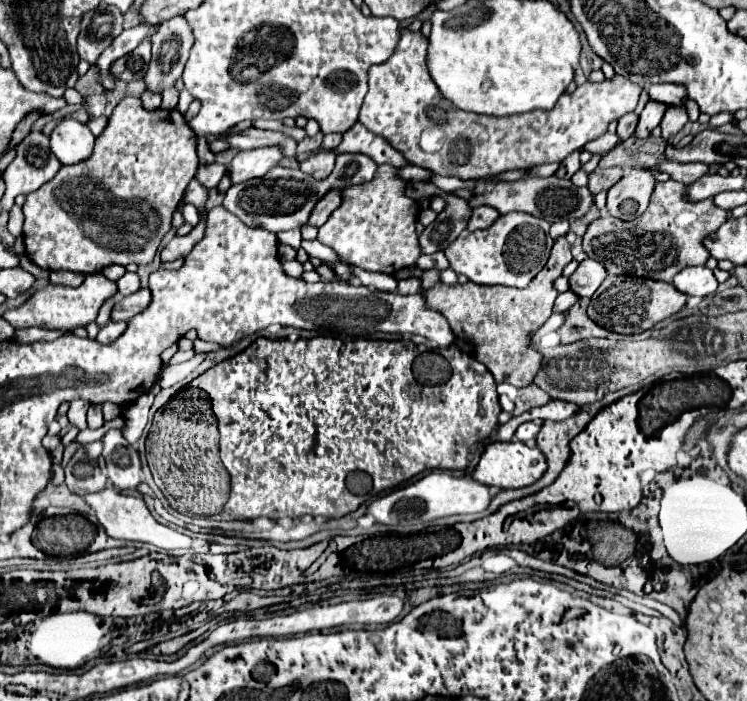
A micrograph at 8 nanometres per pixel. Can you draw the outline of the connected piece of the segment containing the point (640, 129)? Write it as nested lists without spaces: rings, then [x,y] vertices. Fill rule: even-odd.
[[[649,101],[649,103],[645,105],[641,117],[639,117],[639,125],[637,125],[635,135],[641,137],[641,139],[649,137],[649,133],[651,133],[651,131],[661,123],[661,119],[663,119],[663,115],[665,115],[667,109],[669,109],[669,105],[665,105],[665,103]]]

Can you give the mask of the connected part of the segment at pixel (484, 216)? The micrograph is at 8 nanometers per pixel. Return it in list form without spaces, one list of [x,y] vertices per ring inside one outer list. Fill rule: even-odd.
[[[481,205],[481,207],[475,207],[473,209],[473,215],[469,219],[469,231],[477,231],[477,229],[487,229],[495,223],[495,219],[499,219],[499,211],[495,207],[489,207],[489,205]]]

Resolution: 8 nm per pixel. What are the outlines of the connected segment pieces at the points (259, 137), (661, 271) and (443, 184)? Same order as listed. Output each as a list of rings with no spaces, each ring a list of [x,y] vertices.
[[[255,127],[243,129],[239,133],[225,133],[223,141],[235,149],[257,149],[257,147],[267,147],[267,145],[279,145],[287,157],[293,157],[295,147],[297,147],[297,143],[283,133],[263,131],[263,129],[255,129]]]
[[[679,181],[657,183],[647,211],[633,219],[621,221],[611,215],[593,221],[583,237],[583,251],[589,259],[599,261],[609,275],[637,275],[659,281],[673,281],[673,277],[689,265],[705,265],[711,257],[705,247],[705,239],[713,235],[729,213],[719,209],[713,199],[689,201],[685,197],[685,185]]]
[[[435,175],[431,179],[431,183],[435,183],[439,189],[443,191],[457,191],[457,189],[473,189],[477,185],[477,181],[463,181],[463,179],[457,179],[457,177],[441,177],[441,175]]]

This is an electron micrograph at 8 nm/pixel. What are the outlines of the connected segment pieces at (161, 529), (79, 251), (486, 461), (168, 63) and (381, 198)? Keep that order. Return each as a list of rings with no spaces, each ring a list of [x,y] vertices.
[[[105,487],[103,491],[89,493],[83,497],[93,509],[99,519],[99,523],[105,527],[107,535],[113,539],[125,539],[125,541],[141,541],[141,543],[151,543],[159,549],[165,551],[175,551],[175,549],[189,549],[191,547],[191,537],[185,533],[179,533],[159,521],[153,519],[151,511],[147,509],[145,501],[141,497],[127,497],[113,487]]]
[[[125,97],[109,117],[107,129],[97,137],[95,149],[89,159],[77,165],[65,165],[33,195],[27,195],[23,205],[25,225],[25,253],[27,257],[47,271],[75,271],[99,273],[107,265],[149,265],[161,239],[171,231],[171,219],[183,201],[189,181],[195,177],[199,159],[195,151],[197,137],[187,125],[183,115],[175,109],[145,111],[141,99]]]
[[[521,441],[515,443],[491,443],[487,447],[487,451],[481,455],[475,471],[473,471],[473,479],[487,485],[487,487],[499,487],[499,489],[515,489],[515,487],[527,487],[531,483],[535,483],[543,473],[545,473],[545,457],[537,447],[529,447]]]
[[[181,17],[163,21],[157,35],[151,39],[153,57],[145,73],[145,85],[151,93],[161,93],[175,85],[181,77],[189,49],[193,45],[193,33]]]
[[[379,165],[369,183],[349,185],[343,189],[343,203],[331,213],[325,225],[319,227],[317,239],[329,245],[345,263],[357,265],[365,271],[397,273],[413,265],[423,253],[415,223],[419,217],[419,203],[407,193],[407,181],[399,177],[393,165]]]

